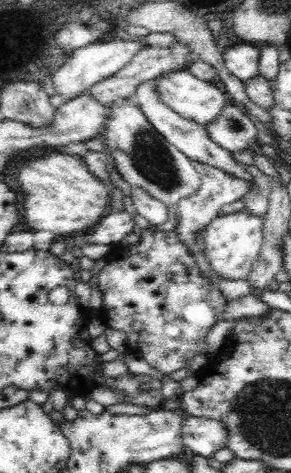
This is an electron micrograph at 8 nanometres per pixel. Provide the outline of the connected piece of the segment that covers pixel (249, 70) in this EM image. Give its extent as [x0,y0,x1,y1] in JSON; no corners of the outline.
[222,40,259,81]

